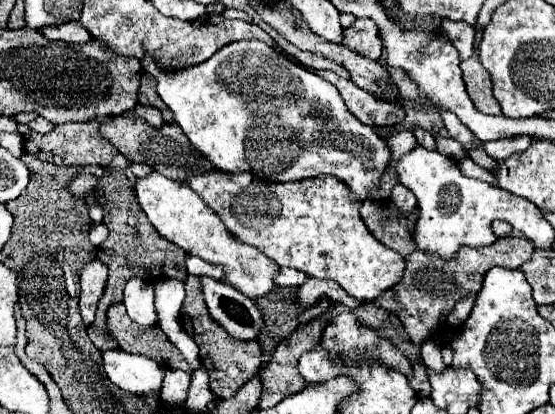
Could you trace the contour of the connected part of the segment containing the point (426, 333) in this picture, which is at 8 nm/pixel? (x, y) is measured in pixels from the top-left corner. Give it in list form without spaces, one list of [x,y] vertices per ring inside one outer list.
[[[500,237],[496,243],[488,247],[480,247],[480,249],[462,247],[454,261],[444,261],[424,251],[414,251],[406,257],[406,271],[398,287],[388,289],[374,303],[392,311],[402,321],[412,343],[422,345],[426,339],[434,339],[438,325],[446,321],[446,315],[452,311],[454,303],[468,297],[470,293],[480,291],[484,273],[490,267],[498,265],[498,267],[518,269],[522,263],[526,263],[526,259],[530,259],[532,251],[534,251],[532,243],[528,243],[522,237],[512,237],[512,239]]]

